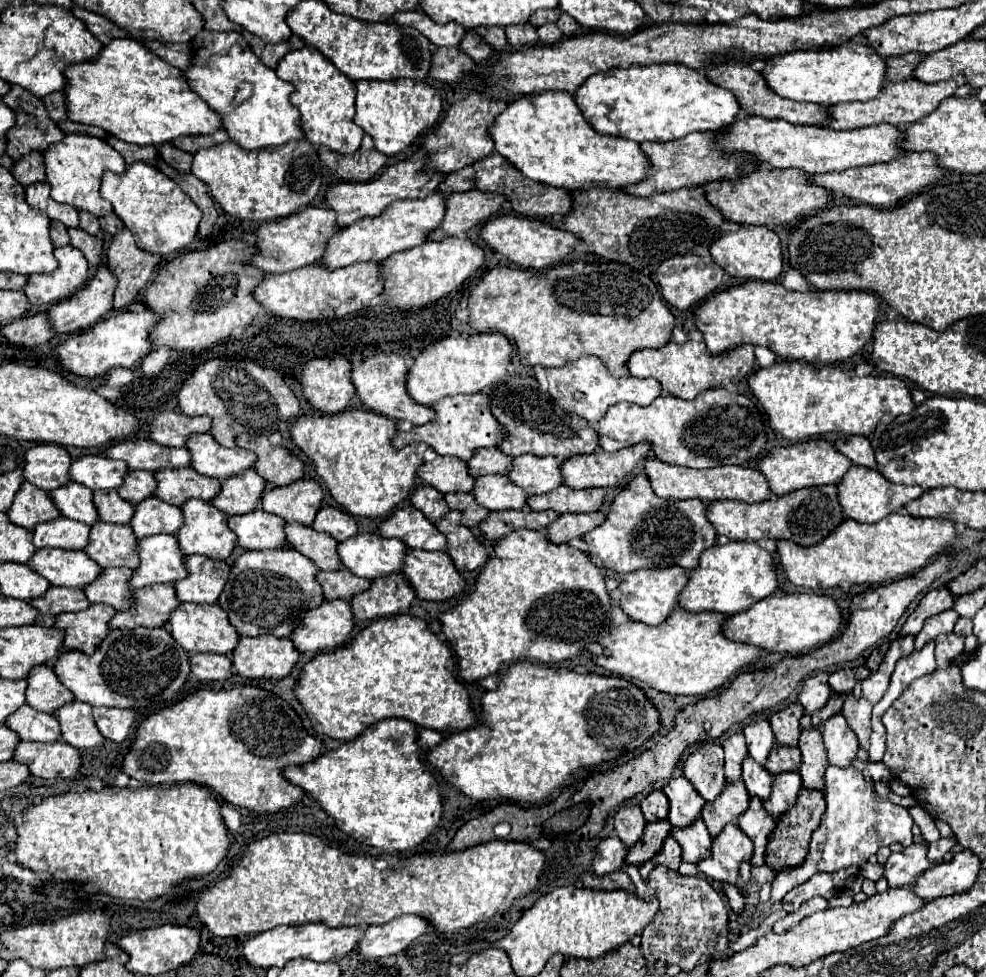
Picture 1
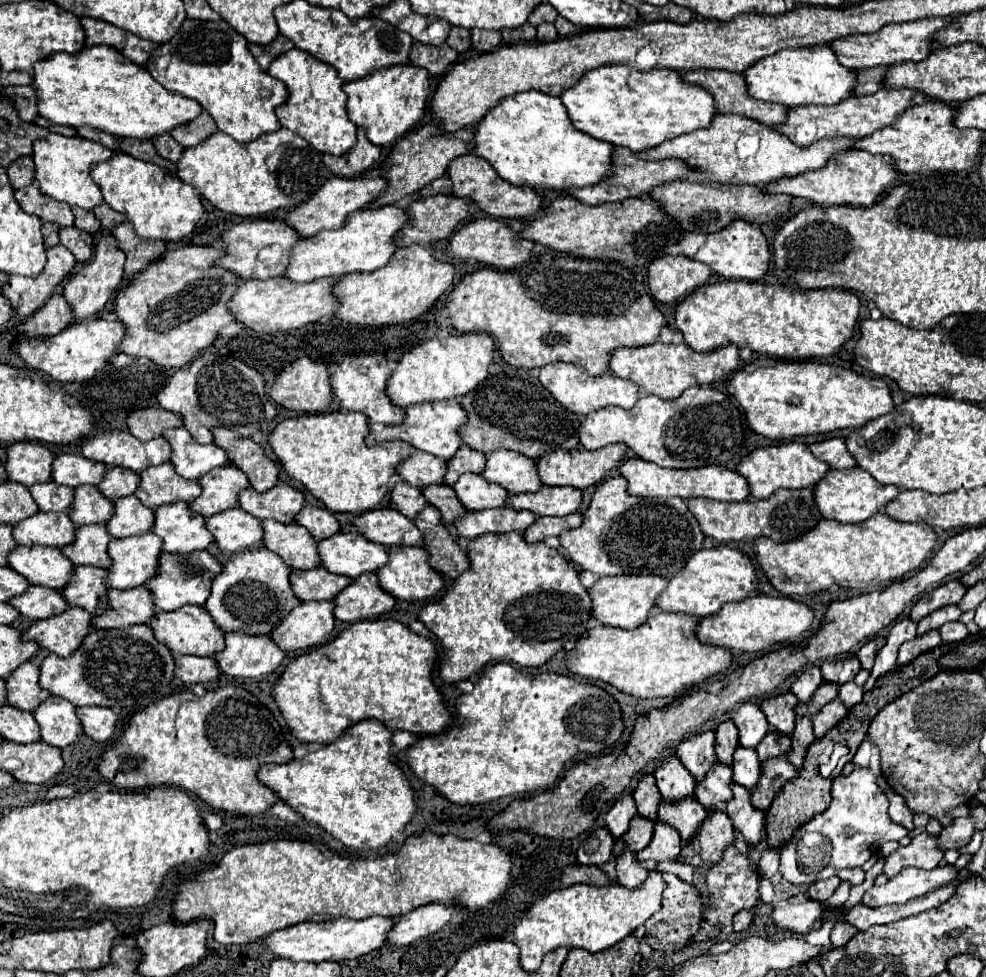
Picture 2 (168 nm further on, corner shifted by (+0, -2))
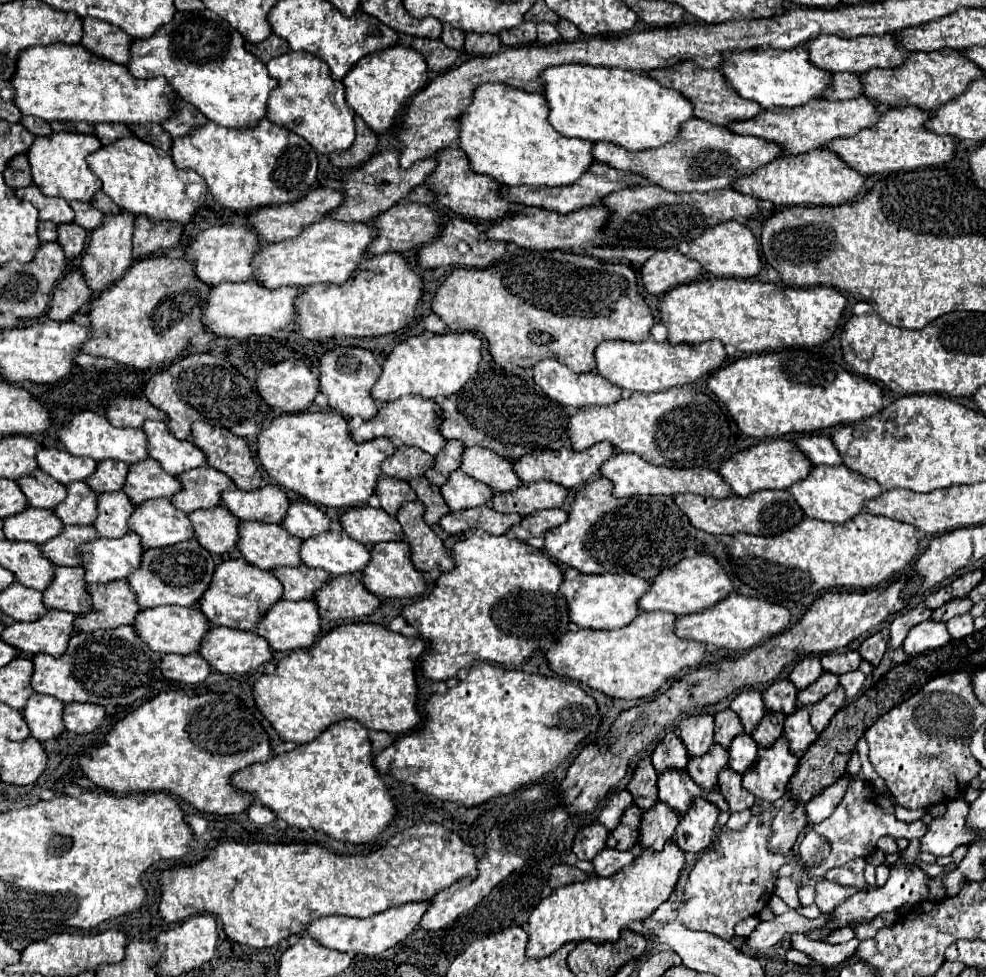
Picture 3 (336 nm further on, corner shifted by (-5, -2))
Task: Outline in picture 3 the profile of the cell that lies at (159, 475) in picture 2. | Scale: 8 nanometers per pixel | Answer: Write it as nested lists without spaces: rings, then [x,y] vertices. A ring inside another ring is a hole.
[[[146,458],[144,462],[132,464],[128,480],[124,484],[124,492],[136,506],[144,500],[172,498],[180,490],[182,482],[176,476],[170,476],[154,458]]]

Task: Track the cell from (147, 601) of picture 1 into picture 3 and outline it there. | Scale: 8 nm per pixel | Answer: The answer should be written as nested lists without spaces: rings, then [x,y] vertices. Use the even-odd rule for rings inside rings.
[[[126,580],[108,584],[88,584],[92,594],[92,612],[80,616],[74,626],[80,632],[94,632],[100,628],[118,628],[124,624],[134,624],[134,616],[142,610],[136,602],[134,592]]]

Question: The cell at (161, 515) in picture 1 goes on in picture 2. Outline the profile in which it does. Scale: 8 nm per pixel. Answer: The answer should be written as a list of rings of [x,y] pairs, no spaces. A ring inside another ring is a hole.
[[[123,496],[113,502],[113,516],[109,518],[107,532],[115,538],[127,538],[147,532],[153,526],[153,512],[145,508],[137,496]]]

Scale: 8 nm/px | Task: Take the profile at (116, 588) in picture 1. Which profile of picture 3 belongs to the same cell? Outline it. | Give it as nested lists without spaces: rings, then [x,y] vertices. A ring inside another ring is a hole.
[[[56,566],[54,582],[44,590],[44,604],[54,610],[68,610],[74,614],[90,612],[90,594],[86,592],[84,568]]]

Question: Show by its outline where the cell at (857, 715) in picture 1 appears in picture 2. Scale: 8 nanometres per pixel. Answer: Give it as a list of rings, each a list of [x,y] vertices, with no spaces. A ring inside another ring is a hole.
[[[845,682],[839,686],[839,698],[847,708],[853,708],[853,704],[861,702],[863,696],[863,686],[857,686],[855,682]]]

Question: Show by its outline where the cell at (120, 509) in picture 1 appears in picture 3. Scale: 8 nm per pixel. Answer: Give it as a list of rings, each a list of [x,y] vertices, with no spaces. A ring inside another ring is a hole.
[[[74,482],[68,484],[68,496],[62,504],[54,508],[56,516],[64,522],[65,525],[92,525],[94,516],[98,514],[98,494],[86,486],[84,482]]]

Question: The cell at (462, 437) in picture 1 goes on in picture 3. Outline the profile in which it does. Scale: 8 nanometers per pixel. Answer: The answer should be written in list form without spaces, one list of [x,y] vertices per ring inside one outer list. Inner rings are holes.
[[[402,396],[394,402],[384,404],[376,418],[364,422],[360,428],[354,428],[352,438],[356,442],[366,442],[366,440],[384,436],[384,438],[394,440],[394,444],[416,446],[416,448],[422,448],[424,452],[436,456],[436,452],[442,452],[442,448],[446,444],[446,438],[440,432],[440,424],[442,424],[442,414],[434,400],[426,400],[420,396]]]

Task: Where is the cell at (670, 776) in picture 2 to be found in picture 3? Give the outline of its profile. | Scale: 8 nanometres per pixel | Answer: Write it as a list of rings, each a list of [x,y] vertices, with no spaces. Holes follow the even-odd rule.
[[[668,732],[656,746],[652,754],[652,764],[656,772],[666,772],[666,770],[686,770],[688,764],[688,752],[682,748],[680,738],[674,732]]]

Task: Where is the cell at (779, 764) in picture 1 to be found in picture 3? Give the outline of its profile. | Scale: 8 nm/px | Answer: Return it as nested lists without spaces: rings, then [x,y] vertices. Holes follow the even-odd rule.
[[[768,712],[762,718],[762,724],[752,732],[752,738],[756,740],[756,744],[762,746],[762,748],[772,746],[782,736],[782,732],[784,732],[784,720],[786,720],[784,714]]]

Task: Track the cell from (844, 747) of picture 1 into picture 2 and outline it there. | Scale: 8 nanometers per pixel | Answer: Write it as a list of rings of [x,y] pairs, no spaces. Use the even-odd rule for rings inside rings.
[[[839,698],[825,704],[813,716],[813,732],[815,732],[815,736],[823,736],[827,732],[827,728],[833,728],[833,724],[837,724],[841,718],[845,718],[845,712],[847,712],[847,708]]]

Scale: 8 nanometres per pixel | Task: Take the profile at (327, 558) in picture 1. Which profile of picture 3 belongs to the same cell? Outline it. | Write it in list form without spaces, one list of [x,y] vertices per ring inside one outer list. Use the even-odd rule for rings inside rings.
[[[244,522],[240,526],[238,548],[250,564],[262,570],[272,570],[278,566],[300,566],[300,546],[302,542],[298,536],[290,536],[280,524]]]

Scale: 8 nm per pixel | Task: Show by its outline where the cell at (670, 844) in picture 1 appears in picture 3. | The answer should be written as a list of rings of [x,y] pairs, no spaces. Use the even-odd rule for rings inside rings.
[[[658,802],[654,808],[650,808],[650,812],[644,812],[644,816],[642,816],[640,846],[644,850],[652,848],[652,850],[660,852],[666,846],[666,842],[672,840],[678,820],[680,818],[672,808]]]

